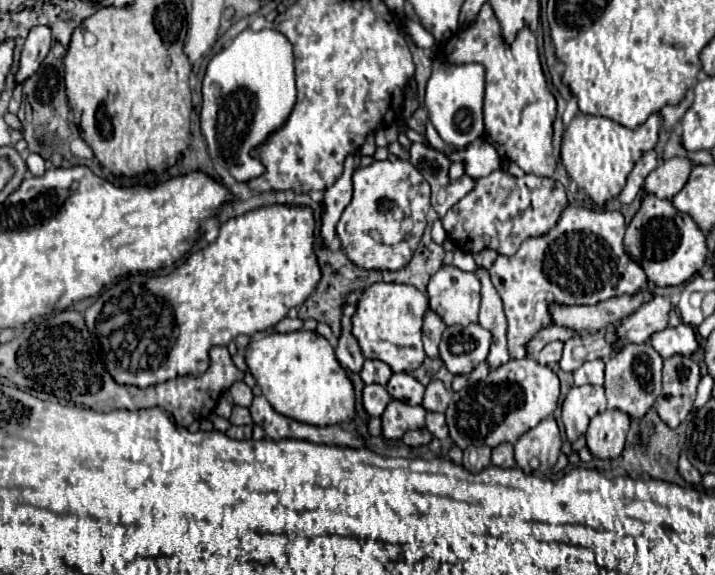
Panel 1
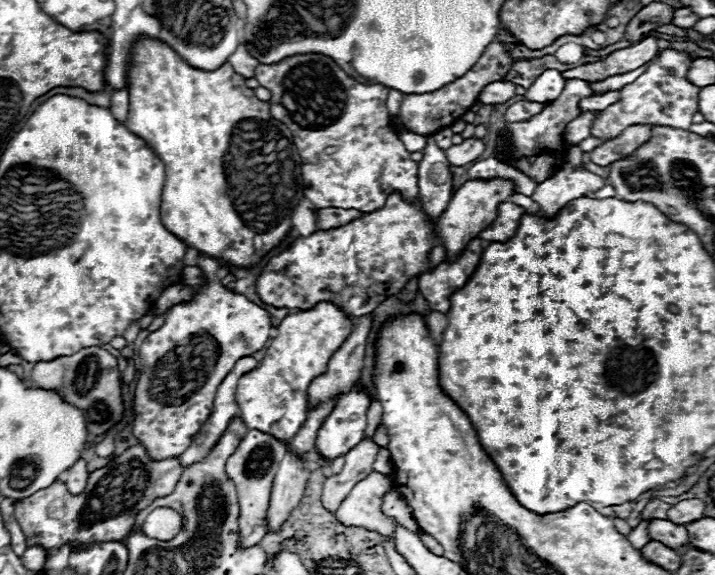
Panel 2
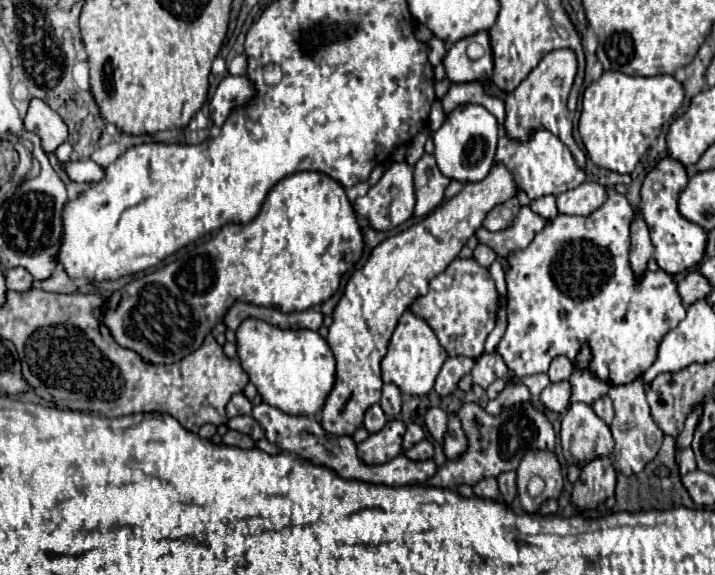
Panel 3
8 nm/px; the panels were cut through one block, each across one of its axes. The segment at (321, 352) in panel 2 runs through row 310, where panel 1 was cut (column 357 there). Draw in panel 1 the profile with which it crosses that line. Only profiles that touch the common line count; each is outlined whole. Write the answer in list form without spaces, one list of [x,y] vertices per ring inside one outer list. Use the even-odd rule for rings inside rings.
[[[376,282],[368,286],[356,300],[356,312],[352,314],[352,334],[360,344],[366,358],[378,358],[386,362],[392,372],[412,372],[426,358],[420,336],[420,316],[428,308],[428,298],[406,284]]]

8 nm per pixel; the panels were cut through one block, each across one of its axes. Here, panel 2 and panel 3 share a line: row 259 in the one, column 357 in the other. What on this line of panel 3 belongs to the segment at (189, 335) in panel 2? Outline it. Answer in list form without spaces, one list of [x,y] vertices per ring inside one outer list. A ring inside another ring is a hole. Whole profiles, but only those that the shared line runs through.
[[[408,162],[392,164],[390,170],[380,178],[380,182],[376,186],[372,186],[368,190],[366,196],[356,198],[354,208],[356,208],[358,218],[366,218],[374,230],[392,230],[392,228],[400,226],[402,222],[406,222],[414,214],[414,204],[416,204],[412,172],[414,172],[414,168]]]

